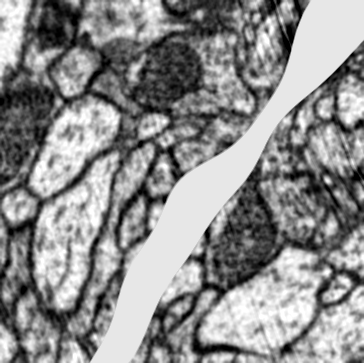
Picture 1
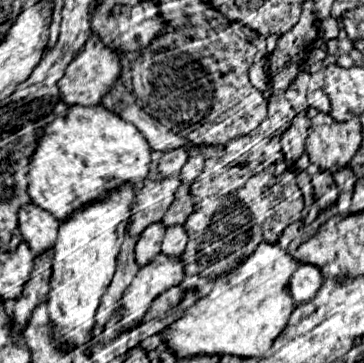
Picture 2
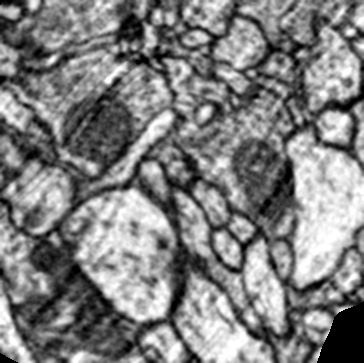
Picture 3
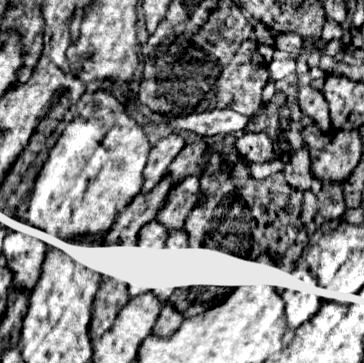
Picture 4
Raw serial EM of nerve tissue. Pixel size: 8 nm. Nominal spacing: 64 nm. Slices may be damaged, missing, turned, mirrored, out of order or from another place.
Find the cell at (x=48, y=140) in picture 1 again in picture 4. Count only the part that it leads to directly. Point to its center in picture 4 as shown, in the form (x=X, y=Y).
(x=96, y=170)

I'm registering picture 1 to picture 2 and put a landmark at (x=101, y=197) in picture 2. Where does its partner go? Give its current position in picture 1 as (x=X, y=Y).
(x=83, y=184)

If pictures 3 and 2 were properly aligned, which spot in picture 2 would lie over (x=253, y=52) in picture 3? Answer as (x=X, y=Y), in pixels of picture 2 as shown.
(x=329, y=163)

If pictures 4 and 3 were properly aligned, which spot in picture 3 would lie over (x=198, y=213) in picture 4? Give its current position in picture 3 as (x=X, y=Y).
(x=236, y=199)

